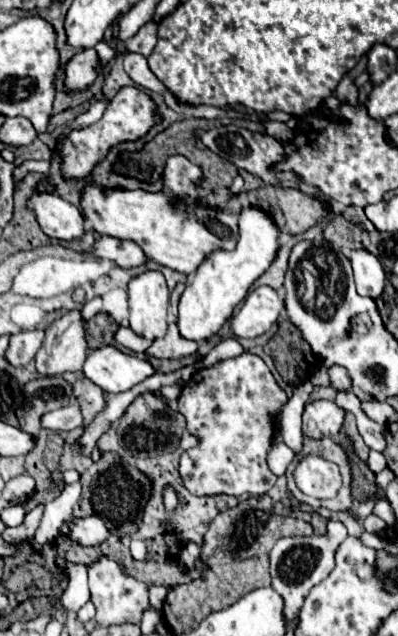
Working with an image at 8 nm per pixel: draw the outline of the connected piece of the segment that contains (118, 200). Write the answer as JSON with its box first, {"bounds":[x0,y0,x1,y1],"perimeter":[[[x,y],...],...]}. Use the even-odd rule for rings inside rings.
{"bounds":[81,157,239,275],"perimeter":[[[171,157],[165,167],[163,193],[145,193],[141,189],[103,191],[89,185],[83,191],[81,205],[85,217],[91,221],[97,233],[117,239],[131,239],[145,251],[151,261],[189,275],[197,271],[197,267],[209,253],[219,249],[231,251],[235,249],[239,239],[239,219],[235,213],[201,207],[197,203],[199,187],[195,183],[201,179],[201,175],[203,171],[199,169],[199,165],[191,163],[189,159]]]}

